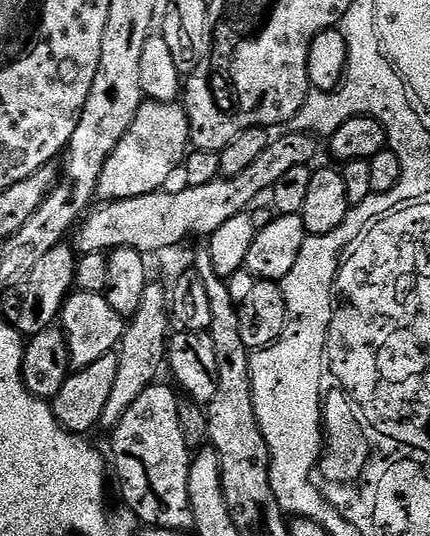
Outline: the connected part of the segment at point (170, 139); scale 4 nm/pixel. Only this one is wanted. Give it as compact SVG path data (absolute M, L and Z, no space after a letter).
M143 100L140 111L136 111L136 119L132 119L132 127L128 127L124 139L120 139L120 143L116 143L116 151L112 151L112 155L108 155L108 163L104 163L104 171L100 171L98 197L103 202L123 201L124 199L132 199L136 195L159 192L165 186L162 184L177 169L179 172L190 148L190 124L185 108L173 101L160 103L159 101Z

